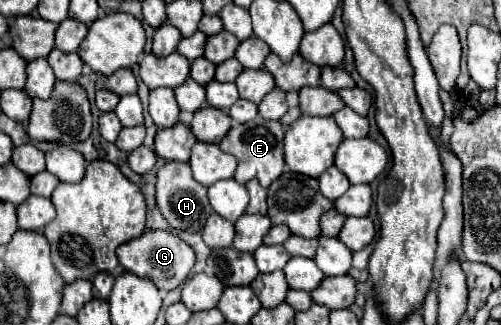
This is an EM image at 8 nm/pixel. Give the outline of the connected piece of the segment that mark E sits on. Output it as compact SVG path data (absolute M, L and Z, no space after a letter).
M257 116L255 120L251 120L247 124L233 124L229 134L221 140L219 148L237 158L235 180L239 184L247 184L249 180L257 178L263 188L269 188L271 182L277 180L277 176L281 176L281 172L285 168L283 138L285 138L285 132L283 132L281 122L271 122L271 120Z

